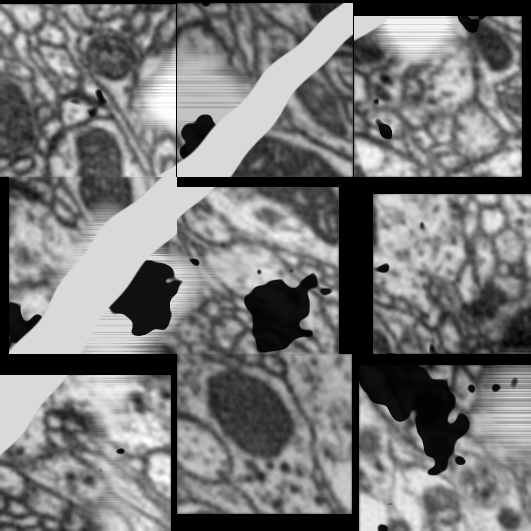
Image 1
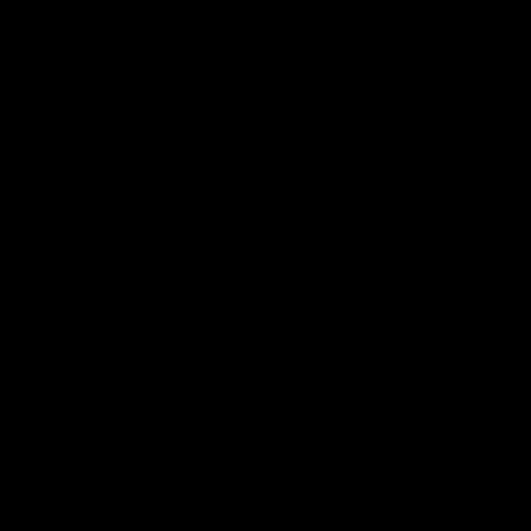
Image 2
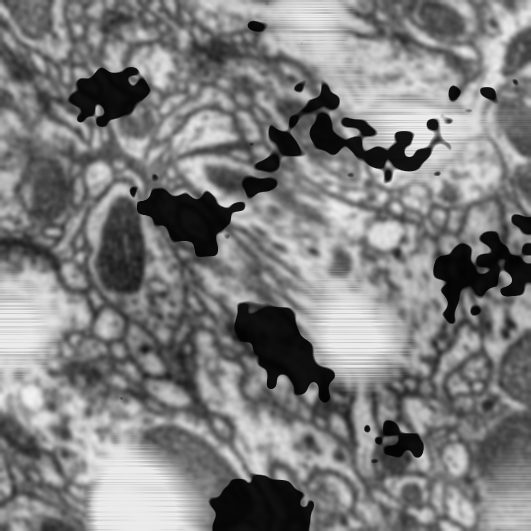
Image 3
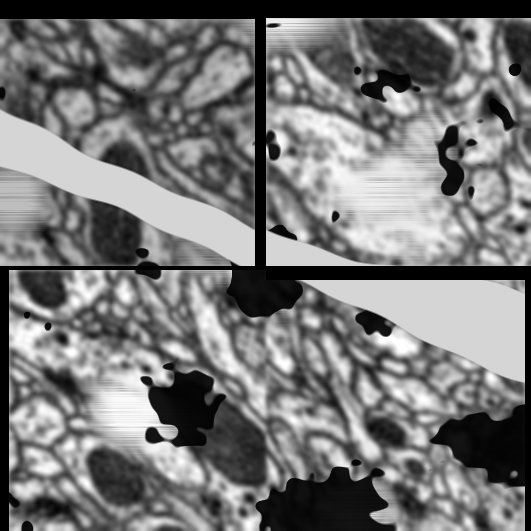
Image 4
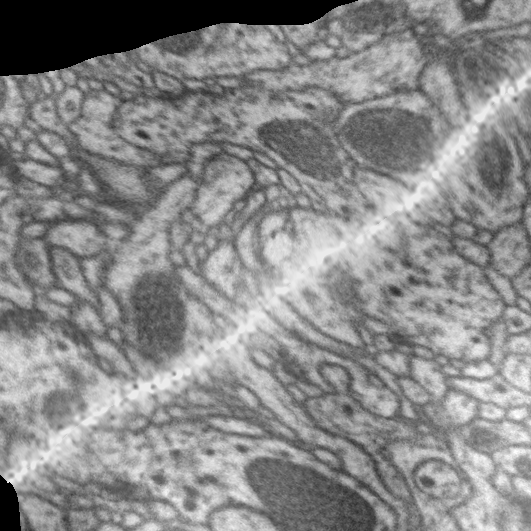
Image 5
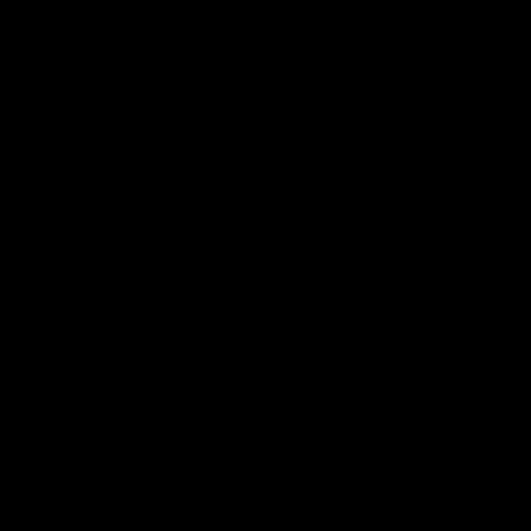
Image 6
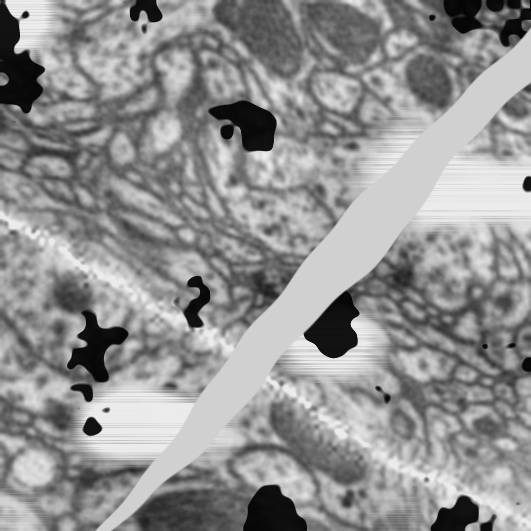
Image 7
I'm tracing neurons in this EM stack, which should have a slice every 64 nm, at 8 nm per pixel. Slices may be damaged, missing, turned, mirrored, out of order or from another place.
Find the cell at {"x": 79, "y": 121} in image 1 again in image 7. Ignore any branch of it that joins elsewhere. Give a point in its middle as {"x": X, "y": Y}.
{"x": 58, "y": 165}

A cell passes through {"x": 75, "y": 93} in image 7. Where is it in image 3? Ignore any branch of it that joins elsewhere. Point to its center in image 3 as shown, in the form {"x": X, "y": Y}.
{"x": 116, "y": 50}

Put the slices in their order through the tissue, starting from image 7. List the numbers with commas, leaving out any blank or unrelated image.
7, 5, 4, 3, 1

